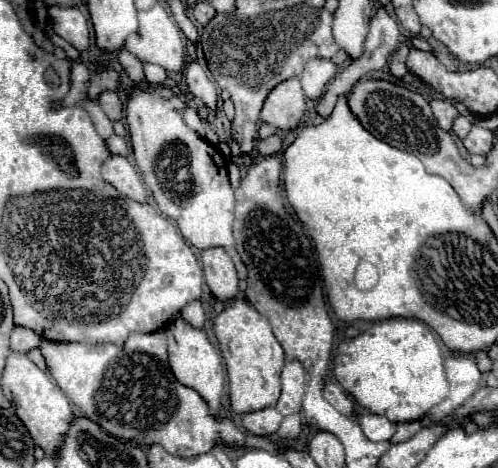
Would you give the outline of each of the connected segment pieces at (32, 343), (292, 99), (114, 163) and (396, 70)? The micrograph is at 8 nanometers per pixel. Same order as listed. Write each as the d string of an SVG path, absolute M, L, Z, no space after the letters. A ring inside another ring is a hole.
M15 327L11 333L11 349L13 351L27 353L27 351L35 349L39 345L39 341L41 341L41 337L27 327Z
M287 79L279 83L265 99L261 109L261 121L277 129L293 129L299 125L305 113L305 95L299 79Z
M111 155L103 163L103 179L107 183L111 183L121 195L125 195L125 197L129 197L129 199L133 199L137 203L147 201L147 189L145 189L143 181L141 181L141 175L129 163L129 159Z
M401 45L401 47L397 49L397 53L393 55L393 59L391 59L391 63L389 63L389 71L391 71L393 77L401 79L401 77L407 73L407 67L405 67L407 55L409 55L409 47L407 47L407 45Z

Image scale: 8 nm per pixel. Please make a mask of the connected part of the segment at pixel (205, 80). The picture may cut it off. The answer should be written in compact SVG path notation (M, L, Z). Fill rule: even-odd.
M189 63L187 67L187 73L185 73L185 81L187 81L187 87L189 91L201 99L213 113L217 111L217 99L219 99L219 93L217 93L217 87L215 83L209 81L209 77L205 75L203 67L199 63Z

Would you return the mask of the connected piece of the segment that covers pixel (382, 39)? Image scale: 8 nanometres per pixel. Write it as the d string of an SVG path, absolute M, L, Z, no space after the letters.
M381 7L381 9L377 11L377 15L371 19L371 29L369 29L369 35L367 35L367 41L365 41L365 51L363 51L363 55L361 55L359 59L355 59L349 67L345 67L345 69L327 85L327 91L323 93L323 99L319 99L317 105L315 105L315 111L317 111L321 117L331 115L331 111L333 111L339 95L347 95L347 93L351 91L351 87L353 87L361 77L365 77L367 73L385 67L385 63L387 63L387 59L391 57L391 53L395 51L397 43L399 43L399 25L397 25L397 21Z

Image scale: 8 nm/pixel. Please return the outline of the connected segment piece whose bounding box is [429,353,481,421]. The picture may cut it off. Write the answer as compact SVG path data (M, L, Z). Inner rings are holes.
M463 353L445 359L445 373L449 381L449 395L447 399L443 399L443 403L435 405L429 411L429 417L433 421L451 415L461 403L465 403L479 389L481 383L481 373L477 369L475 357Z

